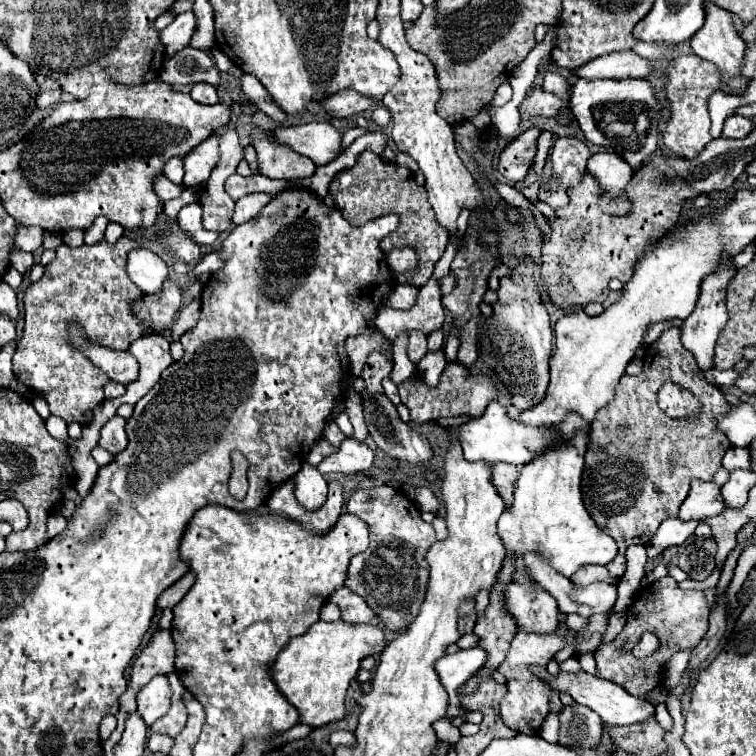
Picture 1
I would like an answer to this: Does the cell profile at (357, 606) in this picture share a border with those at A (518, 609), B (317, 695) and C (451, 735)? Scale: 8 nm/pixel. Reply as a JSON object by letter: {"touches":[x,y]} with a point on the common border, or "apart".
{"A":"apart","B":{"touches":[354,622]},"C":"apart"}

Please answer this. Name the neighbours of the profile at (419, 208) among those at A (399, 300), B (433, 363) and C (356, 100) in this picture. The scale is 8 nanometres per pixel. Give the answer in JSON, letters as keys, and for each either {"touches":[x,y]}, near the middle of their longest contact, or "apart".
{"A":{"touches":[407,283]},"B":"apart","C":"apart"}

